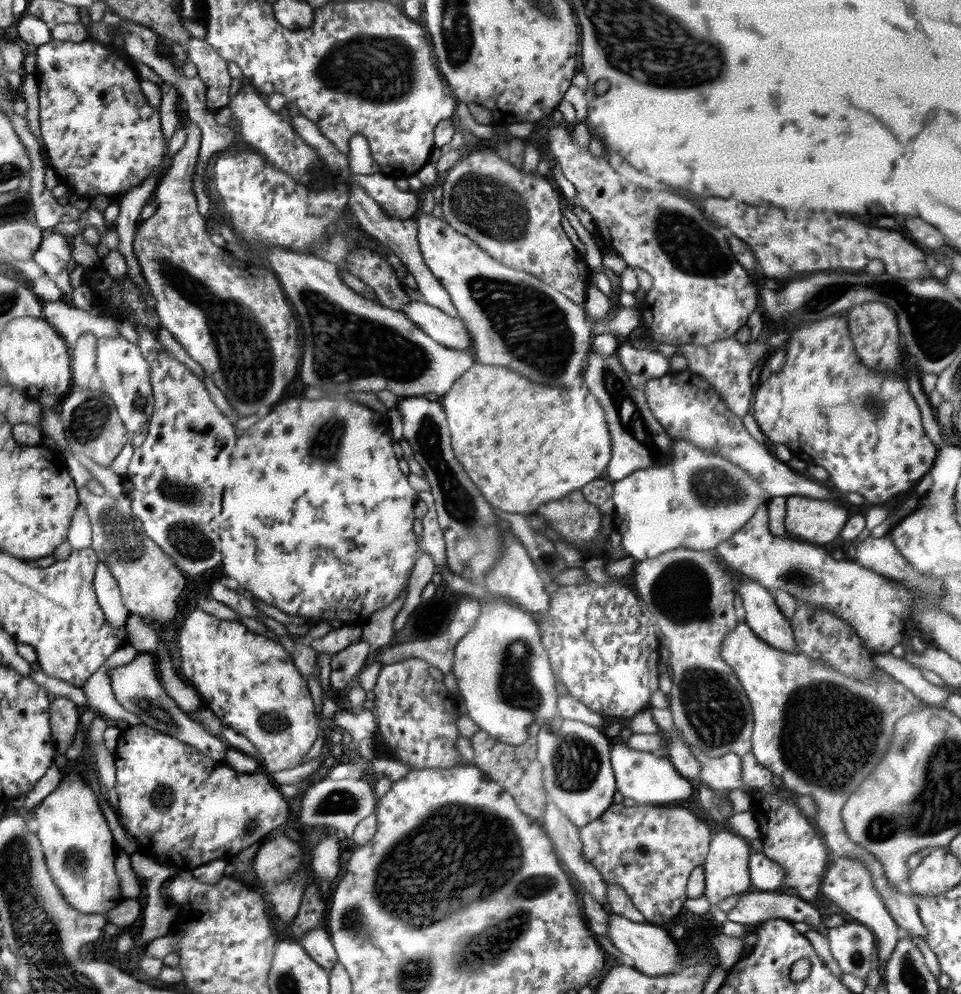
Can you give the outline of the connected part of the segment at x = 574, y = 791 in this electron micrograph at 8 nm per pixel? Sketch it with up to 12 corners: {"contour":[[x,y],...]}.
{"contour":[[540,722],[544,790],[574,826],[617,789],[612,740],[595,726]]}

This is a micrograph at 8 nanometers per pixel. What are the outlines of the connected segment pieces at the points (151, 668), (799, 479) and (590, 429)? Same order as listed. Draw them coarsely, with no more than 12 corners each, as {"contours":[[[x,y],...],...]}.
{"contours":[[[138,652],[108,676],[143,724],[217,763],[228,745],[168,696],[156,656]],[[648,379],[652,414],[673,440],[737,464],[768,496],[832,500],[756,442],[707,380]],[[475,364],[440,398],[491,507],[528,514],[605,477],[576,380]]]}

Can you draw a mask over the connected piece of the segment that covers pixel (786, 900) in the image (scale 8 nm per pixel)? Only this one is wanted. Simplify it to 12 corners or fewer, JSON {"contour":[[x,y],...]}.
{"contour":[[755,888],[739,895],[728,921],[780,918],[827,936],[812,899]]}

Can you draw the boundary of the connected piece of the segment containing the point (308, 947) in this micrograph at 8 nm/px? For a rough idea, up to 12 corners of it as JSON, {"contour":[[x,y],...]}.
{"contour":[[326,926],[305,932],[301,943],[330,974],[337,952]]}

